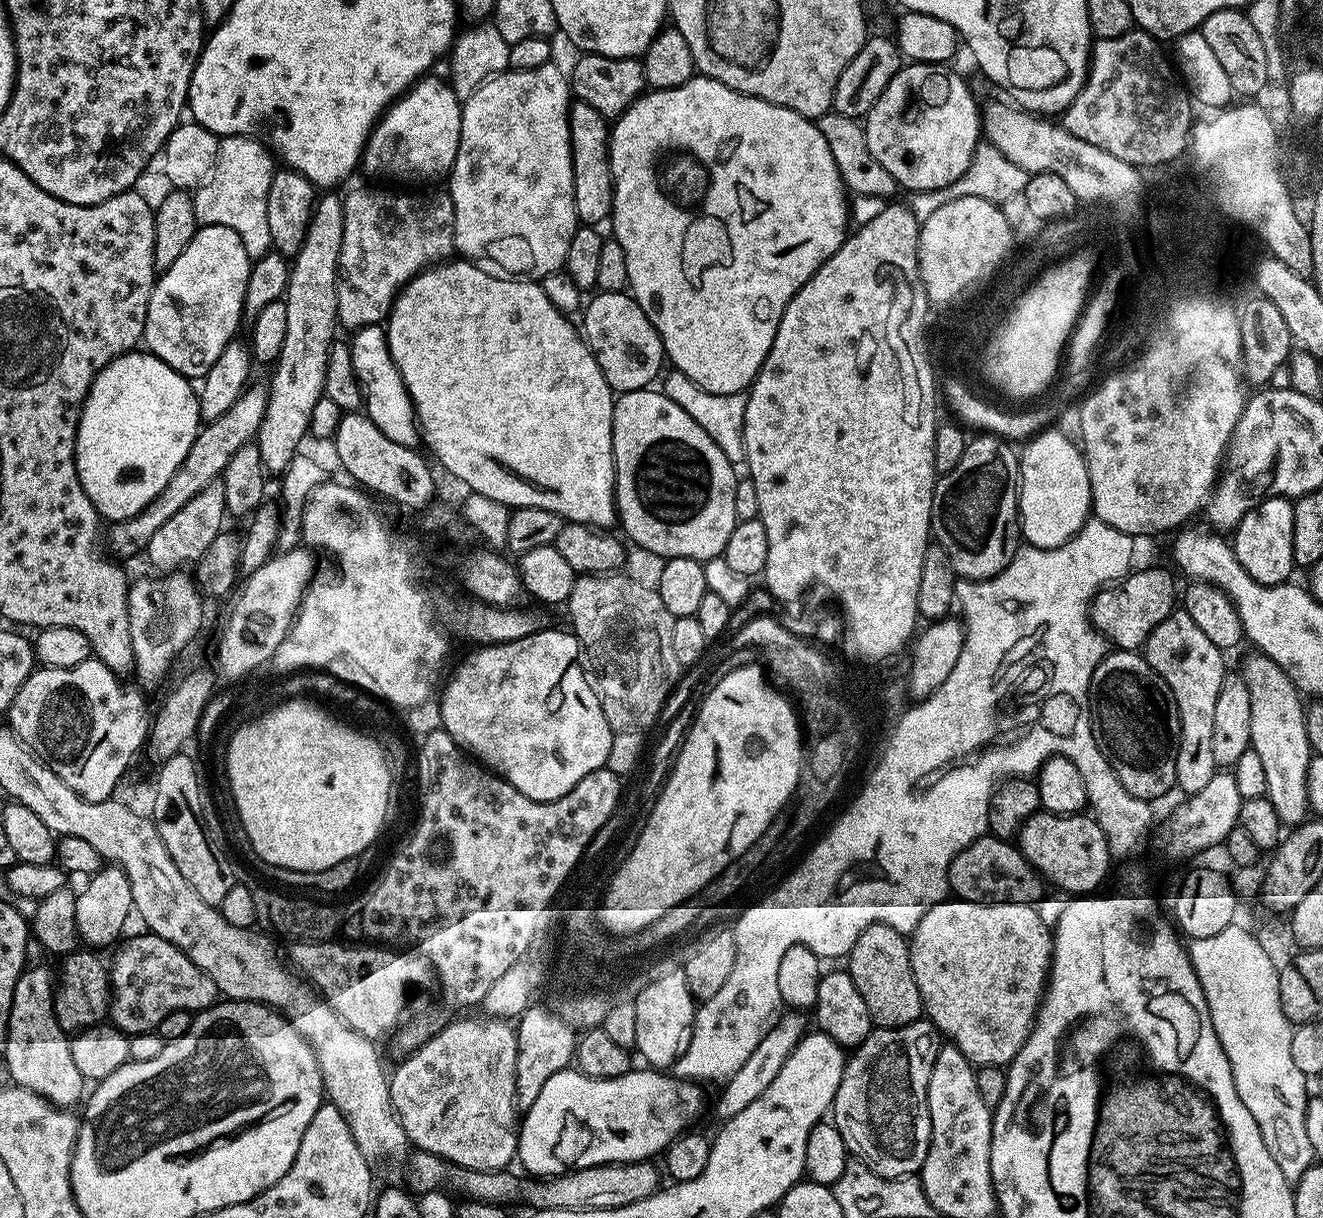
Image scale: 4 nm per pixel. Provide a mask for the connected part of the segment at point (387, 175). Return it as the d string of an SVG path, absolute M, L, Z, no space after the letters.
M428 74L416 81L403 96L399 96L384 115L376 122L364 144L362 168L380 180L436 180L439 176L447 177L454 166L458 154L462 101L456 96L449 81L439 80L436 74Z

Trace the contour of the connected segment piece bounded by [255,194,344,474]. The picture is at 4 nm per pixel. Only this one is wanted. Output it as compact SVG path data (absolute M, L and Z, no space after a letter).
M324 194L317 199L316 207L308 217L304 241L290 260L288 290L282 297L286 306L286 342L282 342L282 354L274 365L276 373L272 376L272 384L267 385L266 414L255 438L269 473L283 474L291 459L296 456L298 442L309 433L312 411L324 395L328 355L337 339L336 274L342 250L344 201L339 195L328 195L332 194Z

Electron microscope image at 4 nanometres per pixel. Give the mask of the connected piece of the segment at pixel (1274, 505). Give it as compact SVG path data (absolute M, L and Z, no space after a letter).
M1269 496L1256 504L1234 530L1230 543L1242 570L1259 584L1282 584L1294 569L1294 504L1283 496Z

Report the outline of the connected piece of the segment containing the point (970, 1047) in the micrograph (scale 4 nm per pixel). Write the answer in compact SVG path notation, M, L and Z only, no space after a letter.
M949 898L935 904L922 914L922 922L910 934L910 966L914 970L914 982L918 982L920 997L924 1003L924 1016L931 1020L941 1037L947 1038L950 1043L970 1061L973 1066L985 1068L994 1066L999 1068L1011 1064L1026 1038L1030 1038L1032 1028L1036 1024L1036 1017L1040 1015L1040 1004L1044 1000L1044 993L1048 986L1048 974L1052 970L1052 942L1053 929L1036 913L1037 909L1031 904L1019 904L1018 902L998 902L997 904L983 904L982 902L970 902L959 898Z

